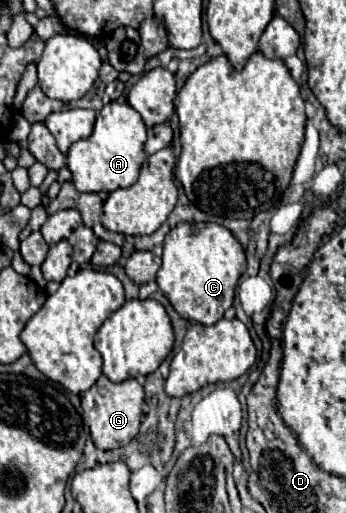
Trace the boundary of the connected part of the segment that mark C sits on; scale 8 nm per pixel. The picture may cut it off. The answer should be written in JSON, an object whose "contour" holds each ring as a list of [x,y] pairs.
{"contour":[[[181,222],[165,236],[157,284],[185,320],[215,324],[233,306],[235,286],[245,270],[245,250],[231,230],[215,222]]]}

